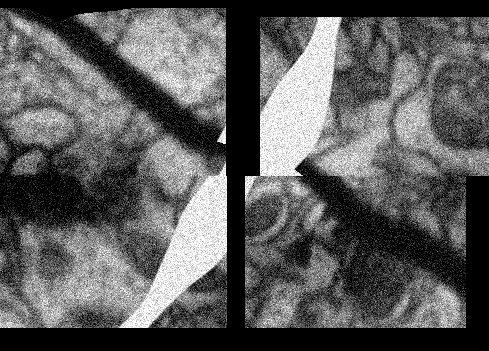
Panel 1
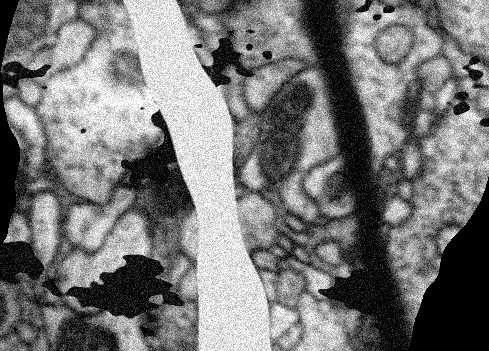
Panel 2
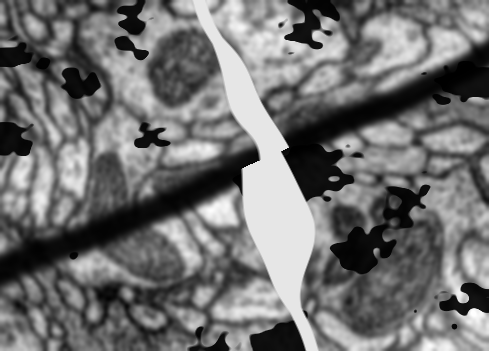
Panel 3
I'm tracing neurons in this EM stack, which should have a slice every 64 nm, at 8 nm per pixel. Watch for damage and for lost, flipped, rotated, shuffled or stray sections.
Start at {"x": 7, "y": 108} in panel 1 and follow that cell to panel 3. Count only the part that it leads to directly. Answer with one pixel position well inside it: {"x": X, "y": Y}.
{"x": 62, "y": 109}

